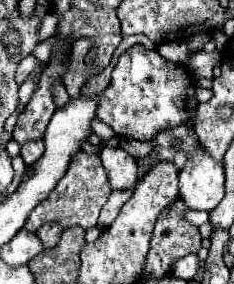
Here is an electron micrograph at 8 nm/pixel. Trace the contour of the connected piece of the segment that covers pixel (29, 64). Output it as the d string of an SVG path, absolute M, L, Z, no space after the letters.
M26 56L26 58L20 62L18 70L16 70L16 82L22 84L22 82L26 80L26 76L28 76L32 70L36 70L38 66L40 66L40 62L38 62L34 56Z

